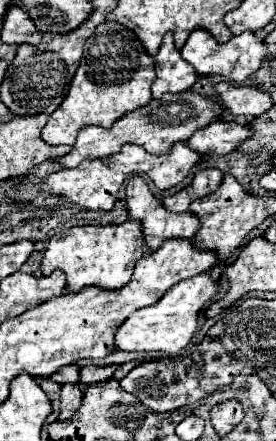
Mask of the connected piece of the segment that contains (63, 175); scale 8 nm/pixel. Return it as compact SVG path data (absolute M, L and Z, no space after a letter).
M125 143L121 147L119 153L113 153L109 157L97 157L97 159L87 159L83 161L79 167L75 169L61 169L61 171L55 171L51 175L45 177L45 185L51 189L51 193L75 203L75 205L81 205L81 209L103 209L103 211L111 211L115 201L117 201L117 195L119 195L119 189L121 185L125 183L127 177L131 177L133 173L145 173L151 177L151 181L161 189L171 189L175 187L177 183L181 183L191 167L195 163L199 163L201 157L199 153L191 151L185 143L177 143L173 145L173 149L169 149L169 153L165 155L153 155L153 153L147 153L145 149L141 149L139 145L133 145L133 143Z

